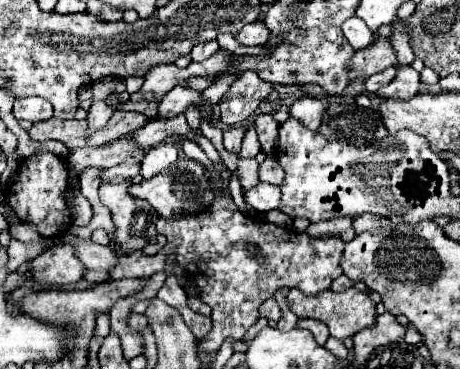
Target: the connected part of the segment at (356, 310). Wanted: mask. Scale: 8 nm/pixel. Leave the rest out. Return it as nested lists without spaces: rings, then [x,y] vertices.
[[[290,289],[288,293],[288,303],[290,309],[302,319],[302,317],[312,317],[318,321],[324,321],[330,329],[330,335],[336,339],[346,339],[356,335],[358,331],[372,327],[376,323],[376,303],[368,297],[368,293],[362,293],[358,289],[346,289],[342,293],[334,291],[324,291],[318,295],[304,295],[300,289]]]

